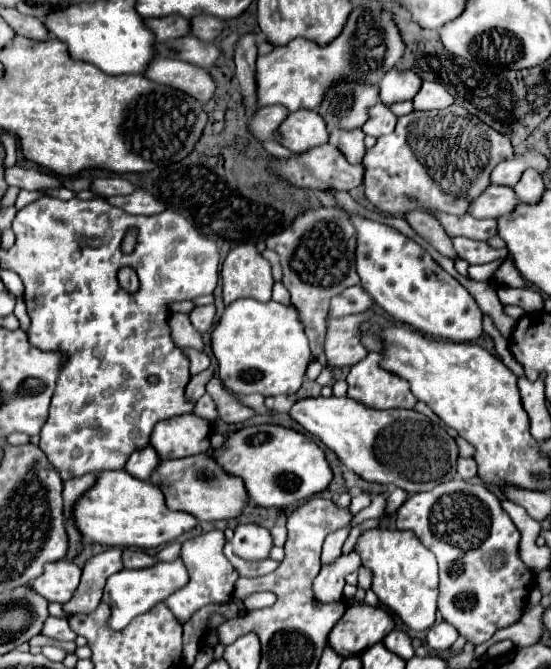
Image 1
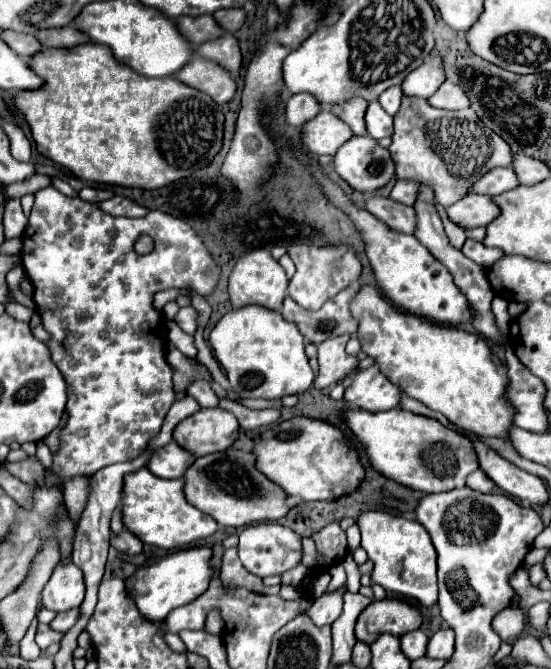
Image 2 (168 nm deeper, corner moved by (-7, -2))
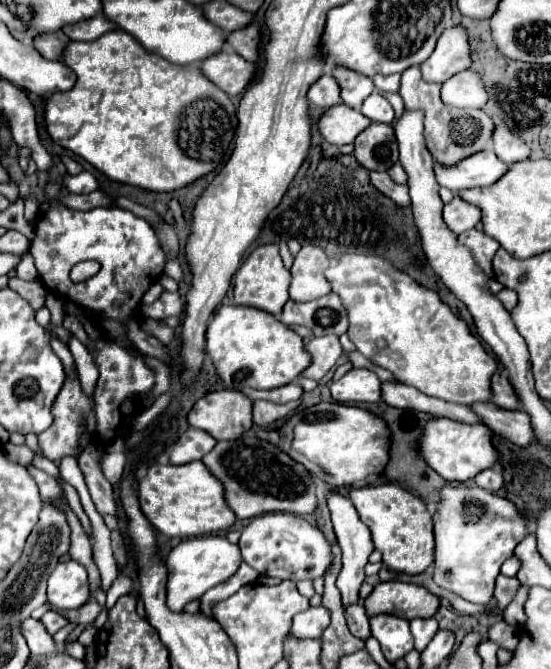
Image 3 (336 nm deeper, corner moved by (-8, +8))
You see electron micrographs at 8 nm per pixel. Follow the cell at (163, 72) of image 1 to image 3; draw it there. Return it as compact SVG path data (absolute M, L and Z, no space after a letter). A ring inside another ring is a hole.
M218 52L218 56L206 58L202 64L202 72L228 96L238 96L254 78L258 66L254 62L246 62L236 52Z

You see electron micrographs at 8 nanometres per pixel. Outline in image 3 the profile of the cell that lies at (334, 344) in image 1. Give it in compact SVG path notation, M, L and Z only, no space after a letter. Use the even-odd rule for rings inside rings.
M330 334L322 338L312 338L306 344L306 352L312 356L312 362L302 372L302 376L320 380L332 366L336 366L336 360L342 356L342 346L338 342L338 336Z

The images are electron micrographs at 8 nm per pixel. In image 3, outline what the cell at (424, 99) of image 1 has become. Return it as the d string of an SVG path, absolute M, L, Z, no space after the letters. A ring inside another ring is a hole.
M464 70L444 82L442 102L454 108L484 108L488 102L488 92L480 74L474 70Z

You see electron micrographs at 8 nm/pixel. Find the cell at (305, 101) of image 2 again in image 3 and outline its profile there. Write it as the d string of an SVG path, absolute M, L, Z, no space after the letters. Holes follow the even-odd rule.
M332 74L320 76L308 90L308 100L312 106L330 108L340 102L340 86Z

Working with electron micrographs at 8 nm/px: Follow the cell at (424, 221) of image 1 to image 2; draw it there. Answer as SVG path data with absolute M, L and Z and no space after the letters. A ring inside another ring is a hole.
M371 196L365 202L365 208L373 212L379 220L383 220L389 228L395 228L405 234L413 234L417 228L417 212L415 208L409 208L405 204L397 204L391 198L383 196Z

